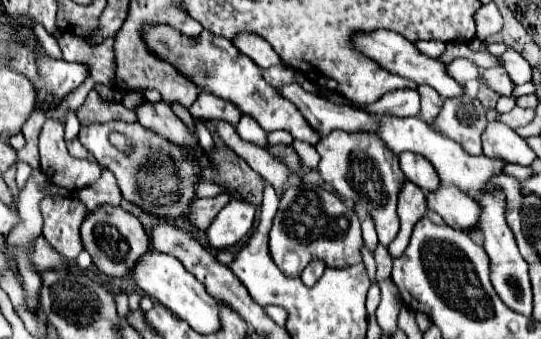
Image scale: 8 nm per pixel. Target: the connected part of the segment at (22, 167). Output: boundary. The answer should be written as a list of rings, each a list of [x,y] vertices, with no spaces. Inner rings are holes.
[[[17,162],[16,183],[19,189],[23,188],[25,182],[31,175],[32,168],[25,162]]]

